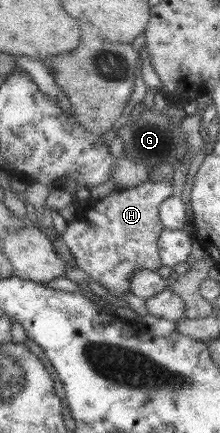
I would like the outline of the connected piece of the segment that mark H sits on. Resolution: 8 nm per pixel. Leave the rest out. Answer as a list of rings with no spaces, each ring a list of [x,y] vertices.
[[[170,179],[159,182],[145,181],[139,187],[112,191],[109,196],[101,197],[101,201],[93,201],[90,208],[82,210],[77,207],[76,218],[67,224],[66,230],[59,239],[64,240],[72,258],[76,260],[76,268],[94,280],[100,280],[102,287],[108,289],[112,296],[122,298],[123,292],[130,291],[130,277],[134,270],[157,271],[162,265],[159,255],[159,236],[165,226],[159,216],[159,207],[166,198],[175,195],[173,182]]]

